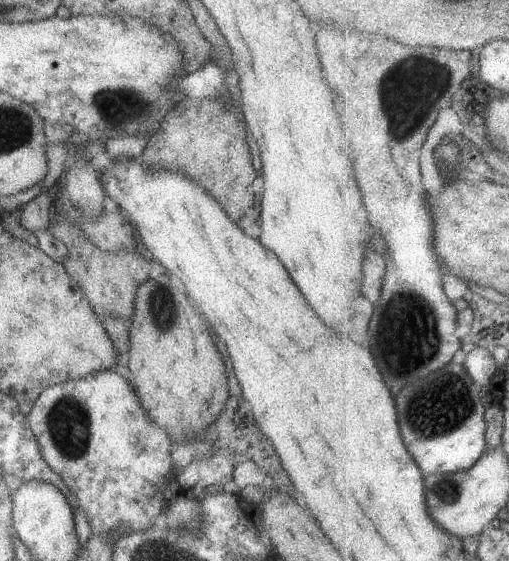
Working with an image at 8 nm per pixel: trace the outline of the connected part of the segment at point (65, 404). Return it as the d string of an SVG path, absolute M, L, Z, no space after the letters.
M113 368L103 369L103 371L95 371L95 373L89 373L85 377L79 377L73 381L66 381L65 383L57 384L55 387L46 387L37 396L37 399L33 402L33 405L25 410L27 423L34 433L41 457L45 460L45 463L53 469L53 473L59 473L61 481L67 485L67 489L71 491L71 495L77 499L77 505L83 509L85 513L85 519L87 525L91 527L90 535L109 535L111 531L115 529L129 529L129 532L145 531L151 527L160 523L162 508L165 506L165 500L167 491L167 483L172 476L173 466L171 465L171 451L173 444L169 441L170 437L167 435L165 429L161 429L158 425L155 425L147 413L143 411L139 399L135 397L133 393L135 389L131 386L121 375L116 373Z

